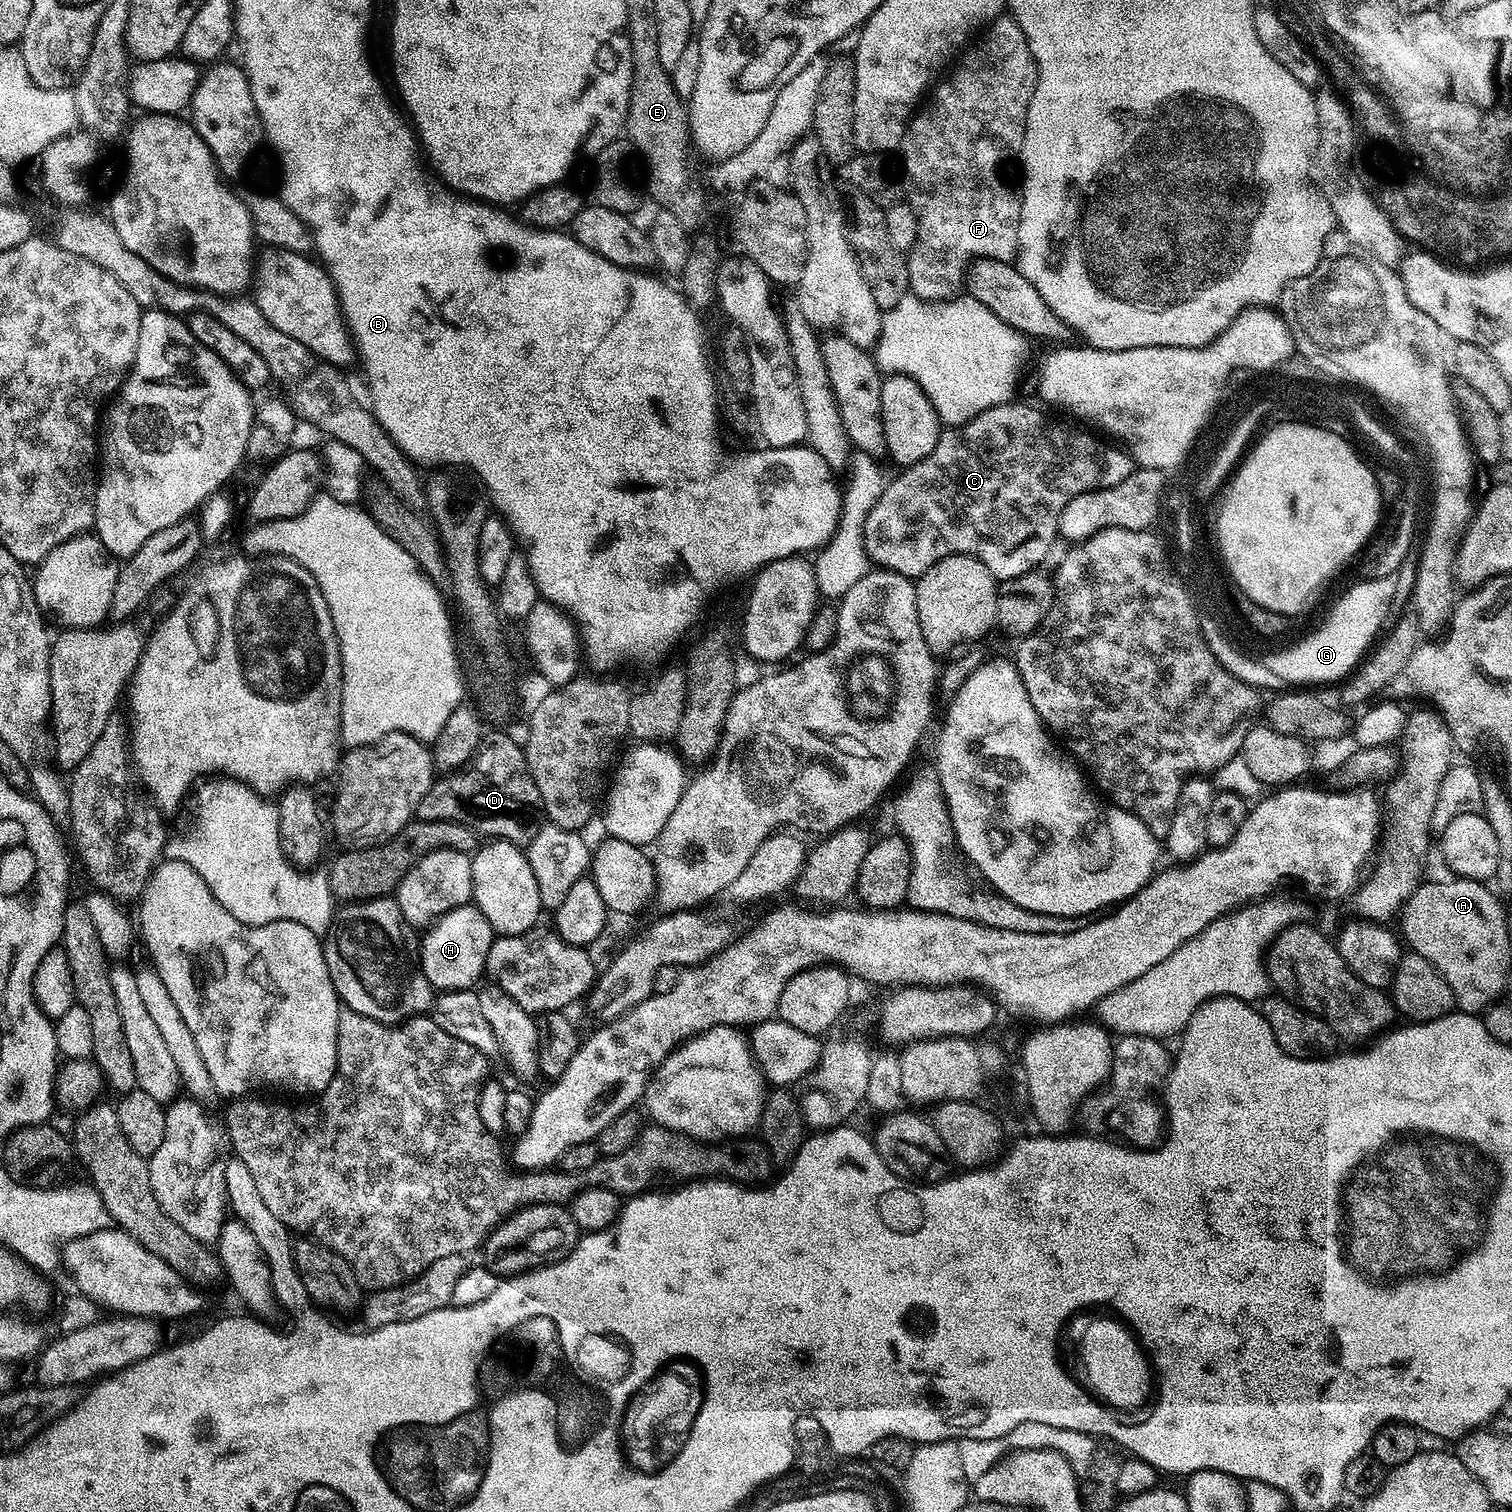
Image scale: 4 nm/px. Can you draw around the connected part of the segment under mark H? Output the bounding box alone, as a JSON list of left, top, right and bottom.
[418,906,494,992]

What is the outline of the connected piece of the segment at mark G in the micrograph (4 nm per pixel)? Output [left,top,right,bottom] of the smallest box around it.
[1269,574,1396,686]

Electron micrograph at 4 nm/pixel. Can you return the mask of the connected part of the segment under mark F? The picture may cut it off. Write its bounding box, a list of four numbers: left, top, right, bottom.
[898,20,1038,302]

